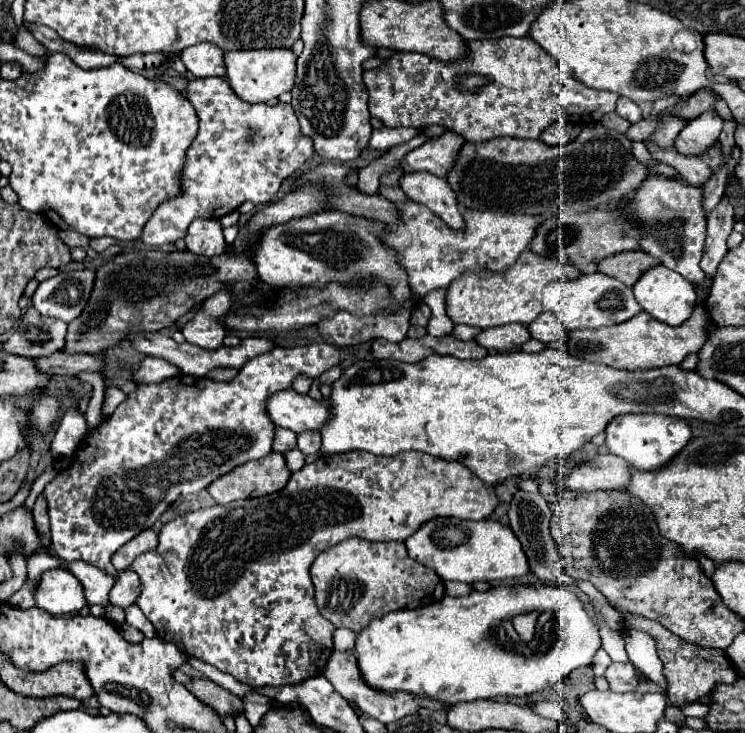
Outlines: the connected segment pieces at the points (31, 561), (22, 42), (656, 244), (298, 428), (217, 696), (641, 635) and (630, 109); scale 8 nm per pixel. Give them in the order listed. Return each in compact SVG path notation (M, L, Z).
M45 551L33 553L33 555L27 559L27 571L29 571L27 579L29 579L29 585L35 585L35 583L39 581L39 577L41 577L43 571L53 569L53 567L59 567L61 563L65 563L65 561L61 561L61 559L55 557L55 555L49 555L49 553L45 553Z
M19 25L19 35L15 37L15 43L17 43L17 47L21 47L23 51L27 51L31 55L39 55L39 57L45 57L47 55L47 51L43 49L43 45L39 45L33 39L33 35L27 29L23 29L23 25Z
M649 175L635 193L617 201L615 207L623 213L625 221L641 229L641 251L651 257L659 257L665 267L697 285L705 279L699 267L707 235L707 211L703 207L703 199L703 185L687 185L675 177Z
M293 389L279 391L267 401L267 413L275 425L295 433L321 431L329 421L329 403L315 401L309 395L299 395Z
M191 679L185 685L195 697L199 697L205 705L213 707L221 717L227 713L239 713L243 711L243 701L239 697L235 697L233 693L229 693L227 689L215 685L209 679Z
M625 629L625 649L635 669L650 681L666 689L667 682L663 675L663 663L657 657L656 643L648 633L636 629Z
M619 97L619 99L617 99L617 113L619 113L623 119L627 119L629 123L637 123L637 121L643 117L639 105L633 103L633 101L629 101L627 97Z

